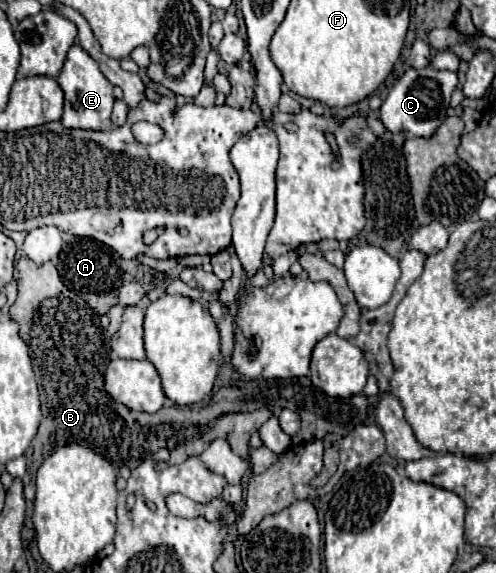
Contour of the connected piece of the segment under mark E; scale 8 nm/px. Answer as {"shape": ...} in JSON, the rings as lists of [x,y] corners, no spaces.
{"shape":[[[72,46],[68,50],[62,72],[56,80],[64,90],[62,124],[66,128],[86,128],[86,130],[108,130],[108,128],[112,128],[112,120],[110,120],[112,104],[114,104],[112,84],[106,80],[106,76],[100,72],[98,62],[92,60],[86,50],[82,50],[80,46]]]}

